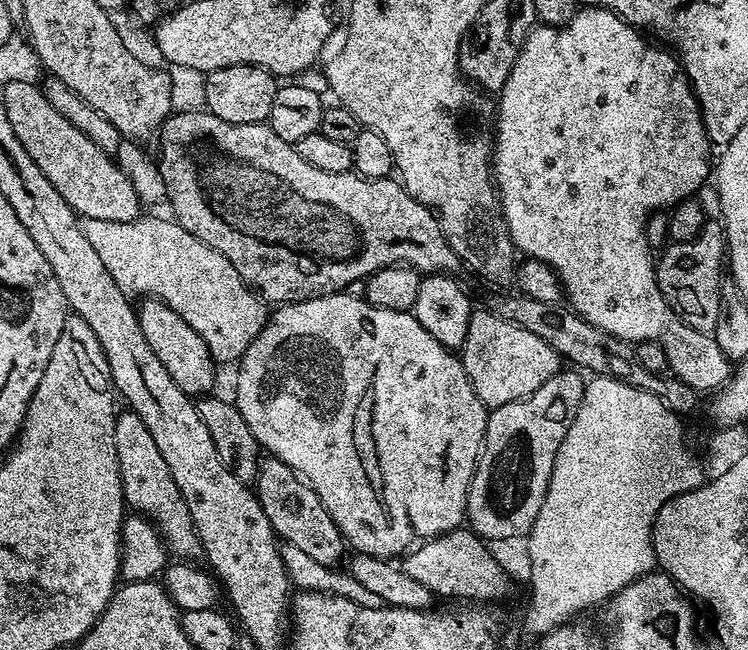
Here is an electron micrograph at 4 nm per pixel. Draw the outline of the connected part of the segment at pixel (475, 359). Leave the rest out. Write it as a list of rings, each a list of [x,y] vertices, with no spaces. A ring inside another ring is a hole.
[[[490,310],[473,311],[462,349],[464,369],[474,386],[474,394],[491,410],[506,402],[534,394],[542,382],[555,376],[562,368],[562,357],[538,334],[530,334],[522,326],[495,316]]]

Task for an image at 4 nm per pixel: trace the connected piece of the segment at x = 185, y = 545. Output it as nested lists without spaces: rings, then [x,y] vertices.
[[[124,410],[117,415],[114,426],[114,450],[118,458],[125,505],[133,513],[147,516],[156,525],[160,536],[168,545],[169,553],[199,553],[200,539],[190,518],[190,510],[174,482],[174,474],[170,474],[170,466],[166,466],[166,458],[162,458],[150,430],[146,430],[146,422],[142,422],[137,412]]]

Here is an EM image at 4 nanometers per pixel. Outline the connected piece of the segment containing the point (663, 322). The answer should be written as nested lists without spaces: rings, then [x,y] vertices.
[[[589,6],[581,7],[576,11],[568,24],[545,24],[533,27],[520,52],[516,55],[510,76],[500,88],[498,93],[498,107],[494,112],[494,147],[492,149],[492,174],[496,191],[500,197],[500,207],[504,209],[504,221],[508,233],[516,246],[517,253],[533,260],[546,262],[556,272],[560,279],[563,295],[573,312],[577,312],[586,322],[598,326],[611,336],[620,340],[627,340],[633,345],[643,344],[649,340],[658,346],[666,356],[671,375],[677,376],[686,386],[696,389],[697,393],[705,394],[711,390],[721,388],[728,381],[730,375],[730,362],[718,344],[709,333],[699,332],[686,326],[674,314],[674,310],[666,302],[662,290],[656,281],[654,267],[654,252],[648,249],[648,240],[644,237],[644,222],[651,212],[659,208],[671,209],[672,205],[680,203],[697,195],[696,191],[704,184],[704,179],[710,176],[710,160],[708,164],[708,148],[710,141],[692,83],[680,65],[679,59],[667,47],[657,46],[651,39],[643,40],[641,33],[631,24],[624,21],[618,14],[608,8]]]

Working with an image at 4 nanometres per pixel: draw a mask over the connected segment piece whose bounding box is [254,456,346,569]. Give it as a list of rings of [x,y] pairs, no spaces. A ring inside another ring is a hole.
[[[276,456],[261,459],[254,491],[260,497],[260,505],[266,518],[270,518],[270,526],[284,544],[298,546],[298,550],[303,550],[309,558],[314,558],[314,562],[326,568],[335,569],[339,565],[336,563],[345,559],[344,535],[338,530],[334,518],[330,518],[326,506],[322,506],[322,498],[318,498],[307,480],[286,462]]]

